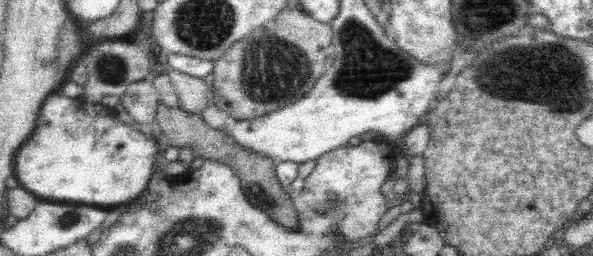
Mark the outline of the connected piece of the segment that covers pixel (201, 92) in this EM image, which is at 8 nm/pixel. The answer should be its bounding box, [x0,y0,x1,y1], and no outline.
[168,69,211,114]

